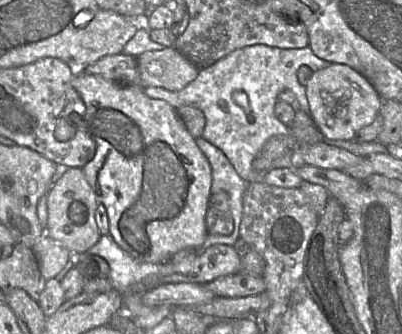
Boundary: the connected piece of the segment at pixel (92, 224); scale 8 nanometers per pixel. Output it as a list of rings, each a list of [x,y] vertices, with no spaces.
[[[69,168],[58,181],[50,186],[47,193],[48,222],[45,234],[58,241],[72,254],[88,250],[101,237],[95,218],[99,205],[100,202],[86,180],[83,169]]]

